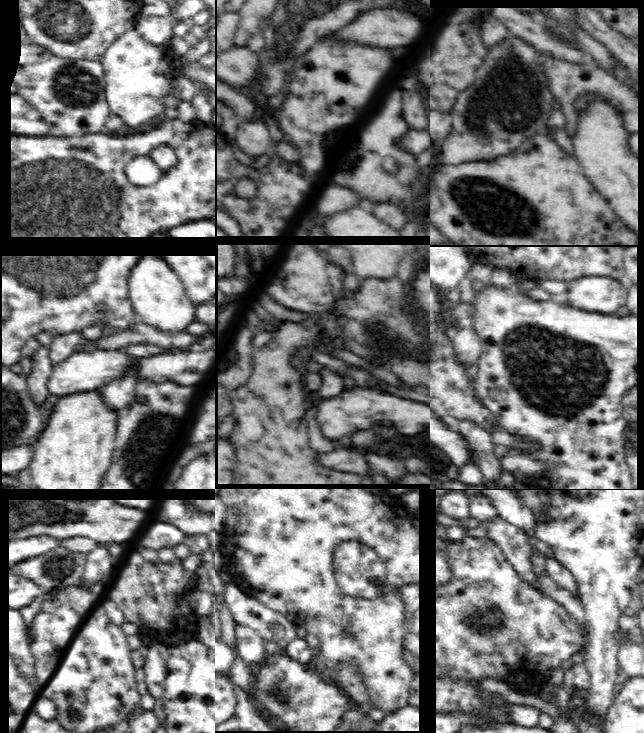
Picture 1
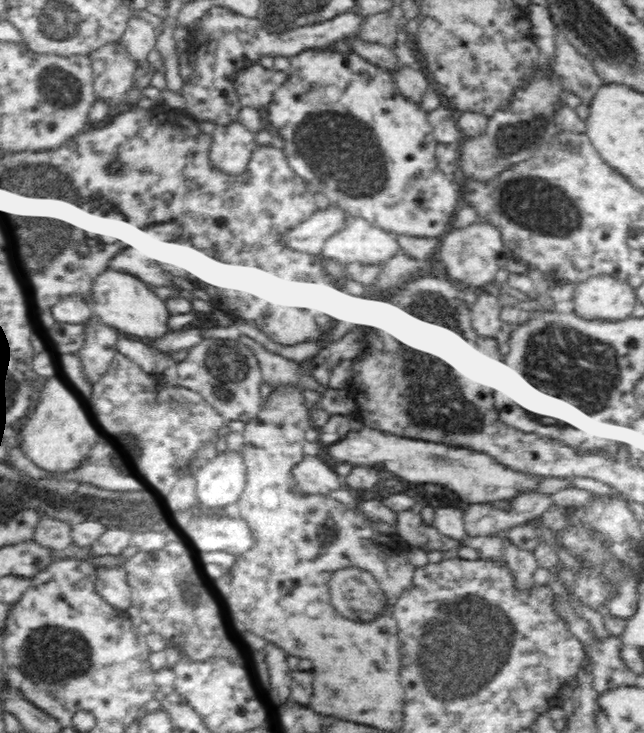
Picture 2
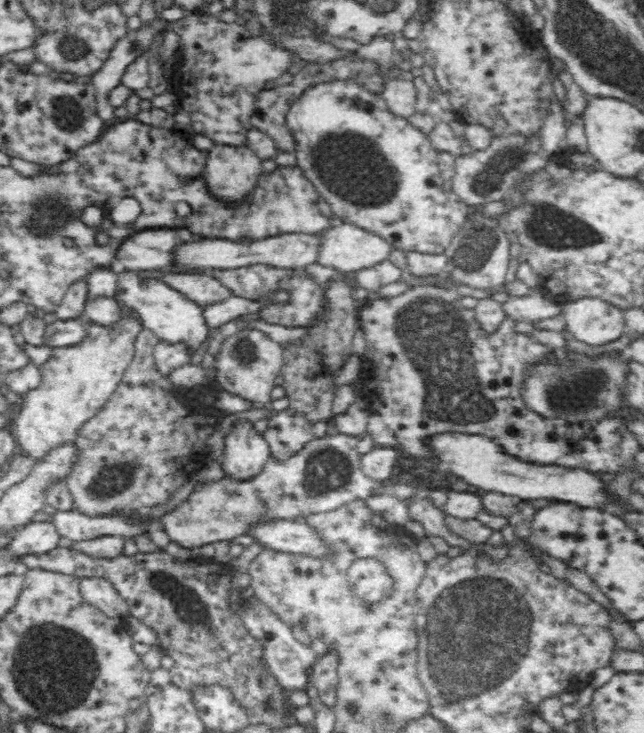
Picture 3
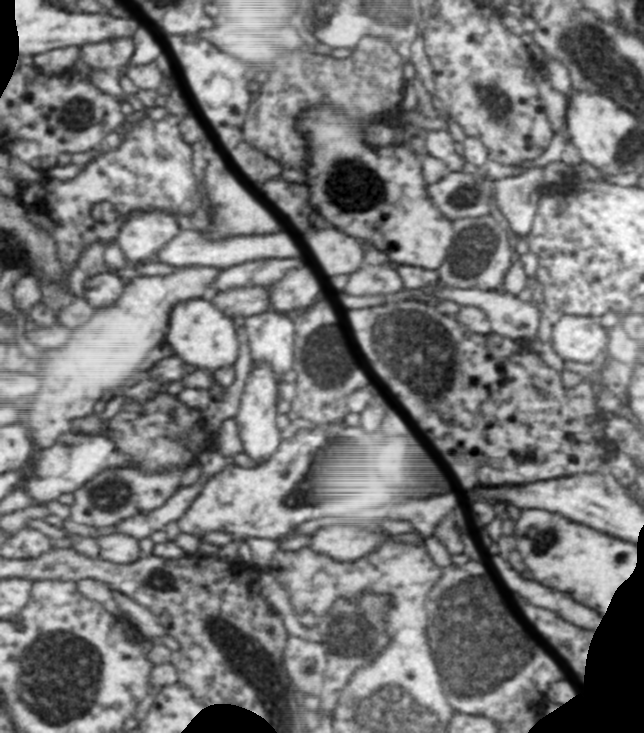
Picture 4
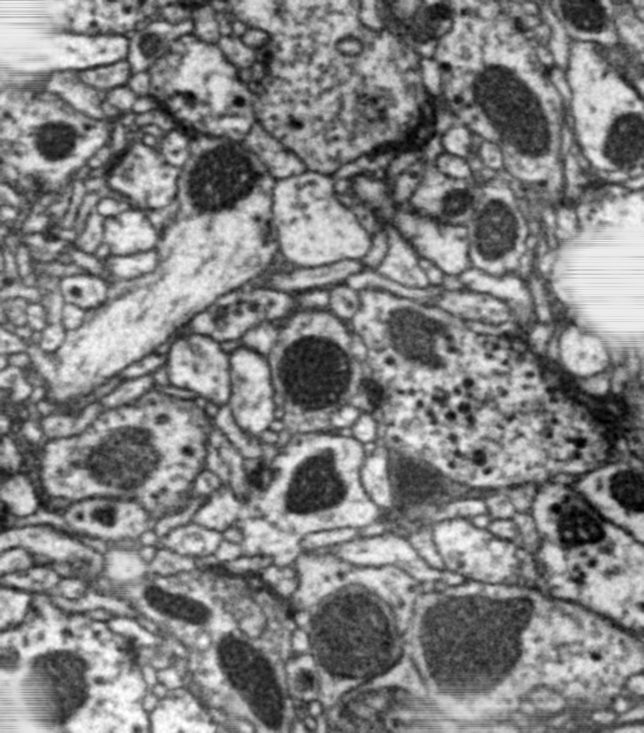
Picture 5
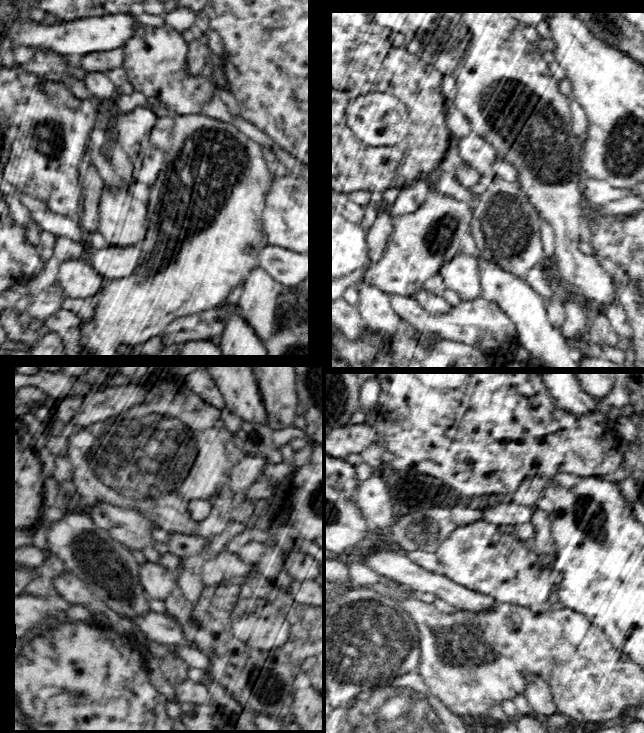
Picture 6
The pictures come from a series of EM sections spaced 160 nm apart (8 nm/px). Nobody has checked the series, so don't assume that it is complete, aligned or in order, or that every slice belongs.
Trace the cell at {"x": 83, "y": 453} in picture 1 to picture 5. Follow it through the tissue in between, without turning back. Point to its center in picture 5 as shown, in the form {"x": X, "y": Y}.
{"x": 225, "y": 235}

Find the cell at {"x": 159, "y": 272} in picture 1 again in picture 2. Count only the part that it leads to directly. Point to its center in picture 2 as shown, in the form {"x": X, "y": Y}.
{"x": 124, "y": 302}

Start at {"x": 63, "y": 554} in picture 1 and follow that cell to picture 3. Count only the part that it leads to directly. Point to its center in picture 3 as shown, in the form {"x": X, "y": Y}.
{"x": 2, "y": 562}

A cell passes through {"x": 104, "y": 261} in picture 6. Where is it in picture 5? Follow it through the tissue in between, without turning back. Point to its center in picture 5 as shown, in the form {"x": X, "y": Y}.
{"x": 122, "y": 268}

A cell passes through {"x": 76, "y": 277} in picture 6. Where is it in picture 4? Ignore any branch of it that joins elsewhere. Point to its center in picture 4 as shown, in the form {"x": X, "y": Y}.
{"x": 105, "y": 290}

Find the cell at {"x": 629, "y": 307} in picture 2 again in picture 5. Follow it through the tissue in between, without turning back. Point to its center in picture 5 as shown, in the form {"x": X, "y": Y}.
{"x": 583, "y": 352}

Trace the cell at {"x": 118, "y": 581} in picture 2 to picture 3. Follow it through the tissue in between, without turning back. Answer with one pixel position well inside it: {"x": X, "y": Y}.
{"x": 99, "y": 591}

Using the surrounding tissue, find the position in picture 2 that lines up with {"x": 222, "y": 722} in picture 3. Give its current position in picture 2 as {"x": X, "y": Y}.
{"x": 237, "y": 720}

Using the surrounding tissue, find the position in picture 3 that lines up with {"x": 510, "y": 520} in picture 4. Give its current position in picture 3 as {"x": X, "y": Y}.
{"x": 525, "y": 510}

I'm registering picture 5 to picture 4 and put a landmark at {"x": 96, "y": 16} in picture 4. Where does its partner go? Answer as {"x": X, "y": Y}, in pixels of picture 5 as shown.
{"x": 75, "y": 29}

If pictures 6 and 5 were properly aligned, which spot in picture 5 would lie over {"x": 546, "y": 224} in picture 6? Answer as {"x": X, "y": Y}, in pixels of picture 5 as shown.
{"x": 544, "y": 213}

